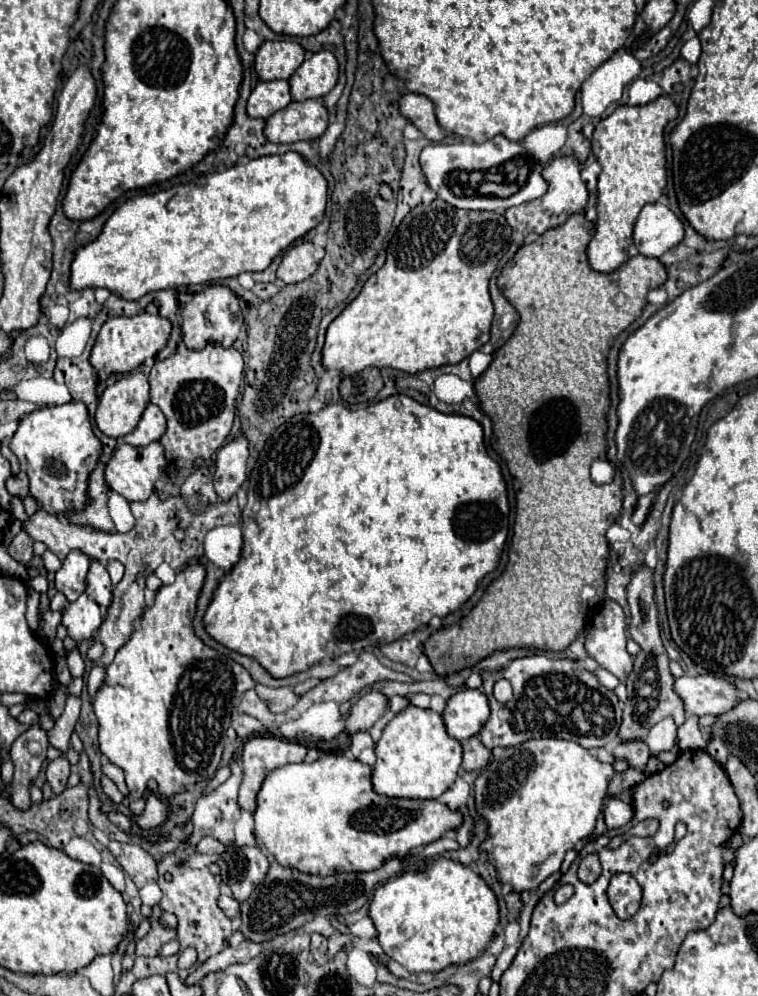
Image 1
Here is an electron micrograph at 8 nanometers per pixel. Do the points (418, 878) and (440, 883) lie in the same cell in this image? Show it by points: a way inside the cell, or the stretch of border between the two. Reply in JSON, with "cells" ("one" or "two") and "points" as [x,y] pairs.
{"cells":"one","points":[[435,892]]}

